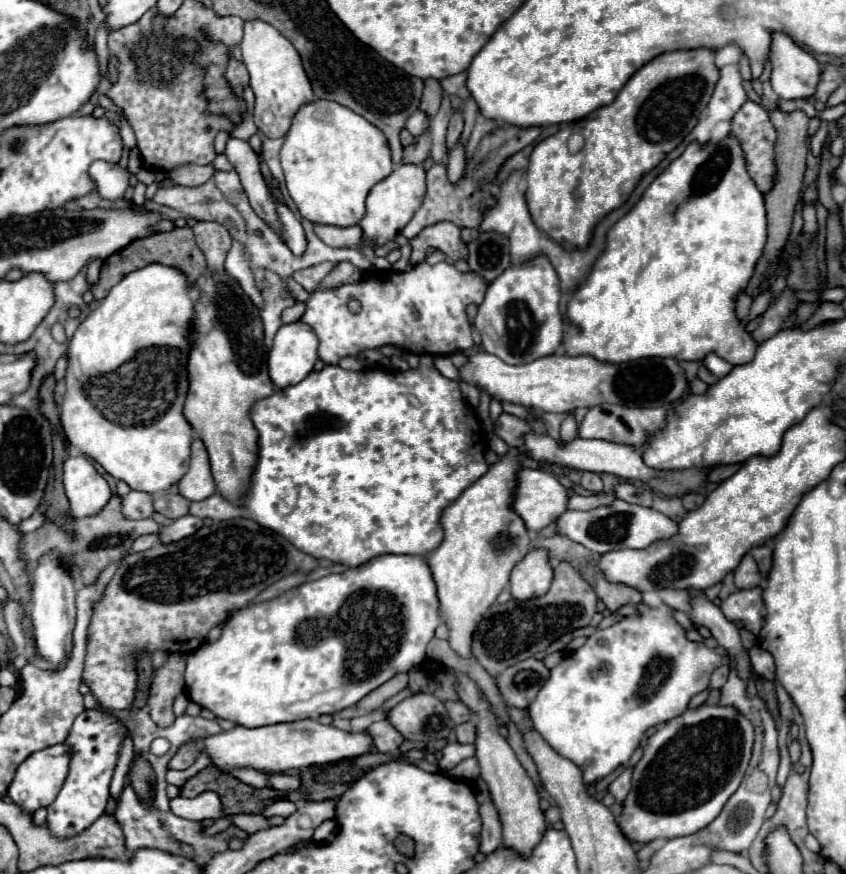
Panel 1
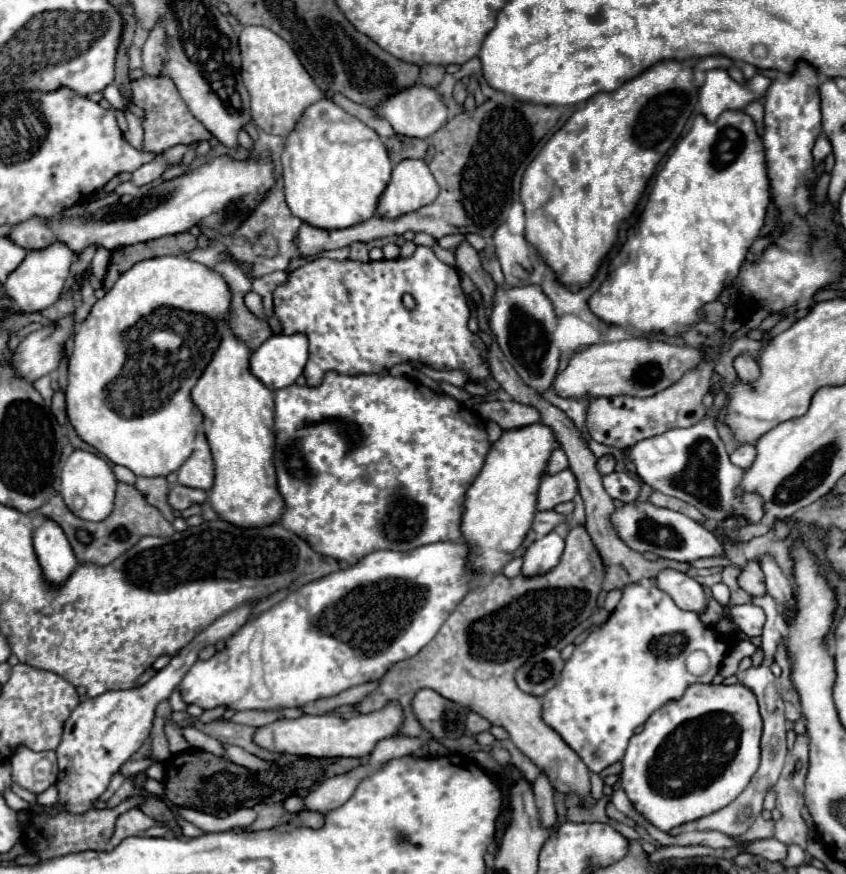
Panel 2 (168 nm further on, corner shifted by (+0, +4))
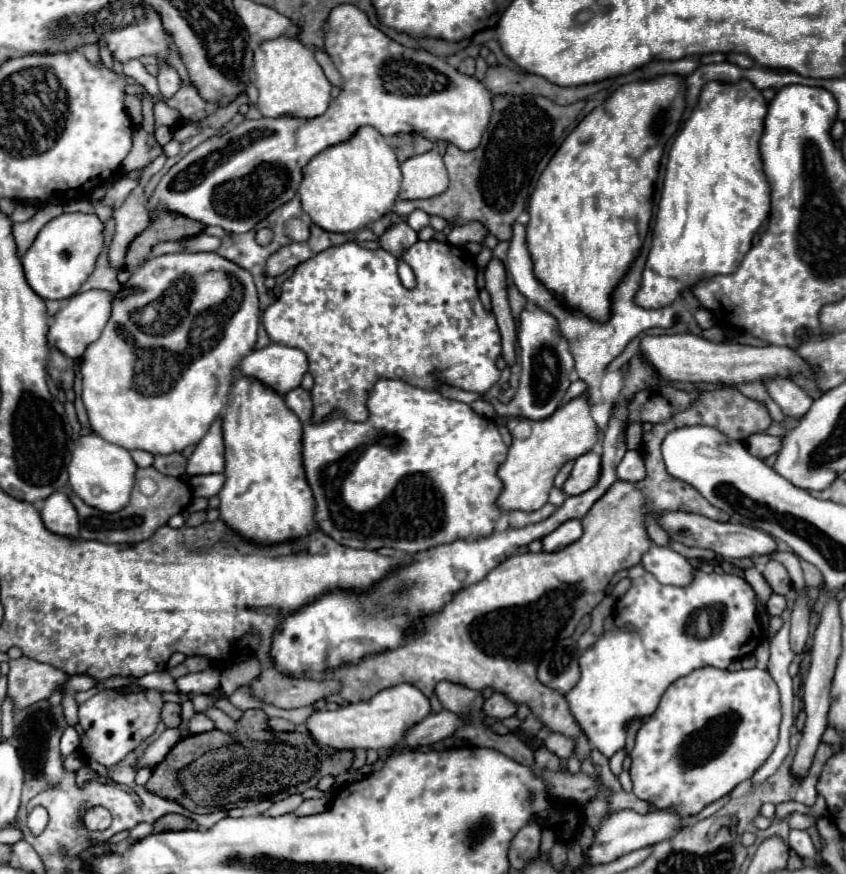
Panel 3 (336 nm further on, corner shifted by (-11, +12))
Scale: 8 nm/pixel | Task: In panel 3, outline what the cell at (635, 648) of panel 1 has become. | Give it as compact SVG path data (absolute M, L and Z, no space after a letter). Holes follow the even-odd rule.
M694 569L694 581L684 587L662 585L650 573L632 579L630 589L616 603L614 621L616 629L606 631L588 651L584 651L580 657L580 681L564 695L590 745L606 757L624 749L628 723L636 717L650 717L668 685L700 667L712 665L726 669L732 659L750 655L762 639L762 631L756 621L756 593L750 583L732 573L704 573L700 569ZM628 623L634 625L636 631L626 631L624 625Z

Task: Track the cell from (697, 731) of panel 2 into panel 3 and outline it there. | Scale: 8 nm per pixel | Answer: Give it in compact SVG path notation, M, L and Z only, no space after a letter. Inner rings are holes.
M696 669L666 689L658 709L644 721L636 735L636 745L630 753L630 777L634 783L634 795L658 809L672 807L680 811L682 817L698 815L706 805L728 795L738 783L754 775L754 771L768 759L774 745L778 743L778 725L780 695L774 679L766 669Z

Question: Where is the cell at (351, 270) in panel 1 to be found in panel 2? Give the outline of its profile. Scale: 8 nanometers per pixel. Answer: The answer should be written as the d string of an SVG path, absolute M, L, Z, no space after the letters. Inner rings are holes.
M353 243L353 245L349 247L349 259L367 263L367 261L369 261L369 257L367 257L367 247L365 247L363 243Z

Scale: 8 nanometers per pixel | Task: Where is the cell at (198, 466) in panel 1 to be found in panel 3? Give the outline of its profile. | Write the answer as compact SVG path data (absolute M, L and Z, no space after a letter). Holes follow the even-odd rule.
M216 419L206 437L196 445L192 457L188 459L186 473L208 475L224 471L224 441L222 441L222 419Z

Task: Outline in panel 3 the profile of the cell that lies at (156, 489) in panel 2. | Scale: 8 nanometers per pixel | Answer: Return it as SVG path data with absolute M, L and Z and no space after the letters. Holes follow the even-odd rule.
M172 453L170 457L156 457L154 467L164 475L180 477L186 473L186 457L182 453Z

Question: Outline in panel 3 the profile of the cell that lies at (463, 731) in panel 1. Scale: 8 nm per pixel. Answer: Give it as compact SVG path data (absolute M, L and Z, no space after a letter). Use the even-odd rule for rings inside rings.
M492 693L484 701L484 713L490 719L506 719L516 715L516 705L504 693Z

